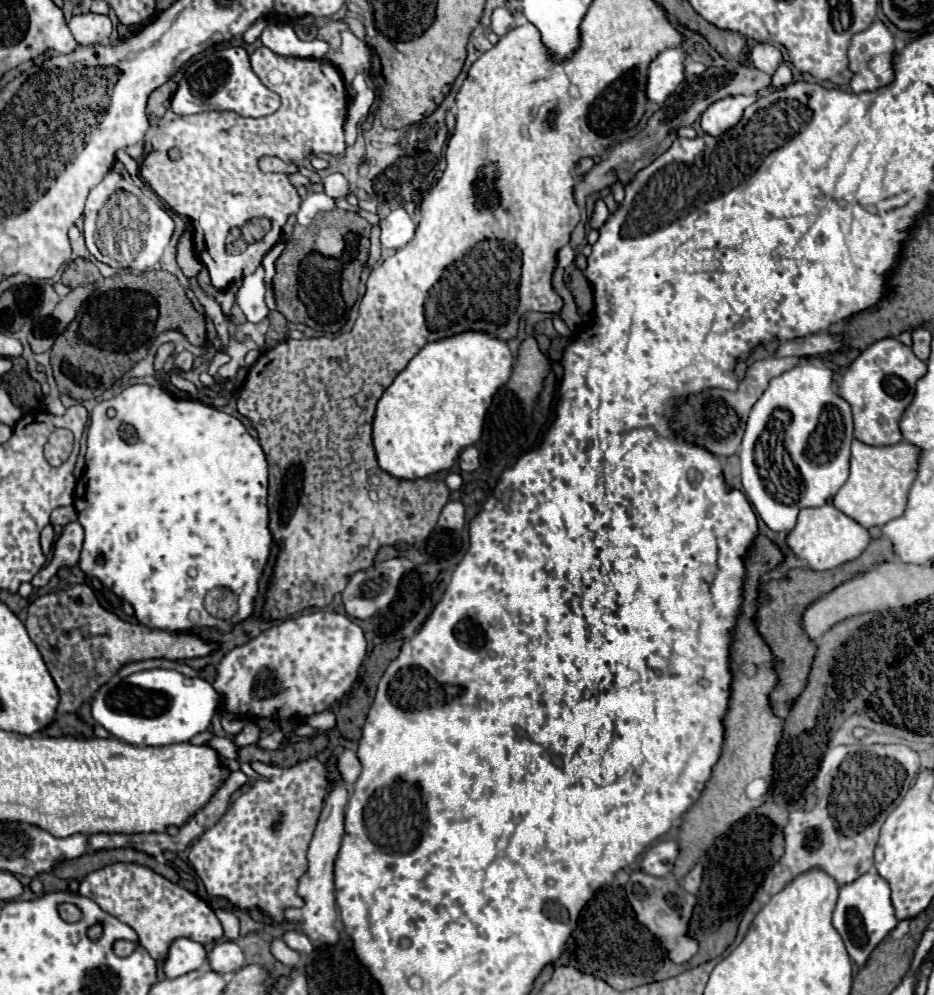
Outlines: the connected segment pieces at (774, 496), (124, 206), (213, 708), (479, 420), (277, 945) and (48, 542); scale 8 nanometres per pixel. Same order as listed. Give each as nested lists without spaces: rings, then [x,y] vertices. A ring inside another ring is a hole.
[[[804,362],[770,380],[766,392],[752,406],[738,450],[744,490],[768,528],[774,532],[788,532],[794,528],[800,508],[824,506],[834,498],[848,478],[850,442],[854,438],[852,430],[852,410],[850,404],[836,394],[832,368],[816,362]]]
[[[110,172],[90,192],[84,216],[86,248],[96,260],[112,268],[132,268],[138,272],[152,270],[174,234],[174,220],[170,212],[160,206],[156,194],[150,188],[138,188],[116,172]]]
[[[144,670],[136,672],[128,678],[118,678],[106,682],[96,694],[92,702],[92,716],[96,722],[100,722],[112,736],[134,744],[134,746],[168,746],[168,744],[178,744],[178,742],[188,742],[192,736],[208,730],[212,718],[220,710],[220,696],[202,678],[188,678],[182,676],[176,670]]]
[[[464,332],[436,344],[426,344],[410,364],[394,378],[376,404],[372,420],[372,440],[378,466],[398,480],[418,480],[450,470],[464,446],[478,442],[484,426],[486,410],[492,396],[508,382],[512,374],[512,354],[508,344],[484,332]]]
[[[275,939],[271,945],[274,957],[285,965],[297,965],[297,952],[290,949],[282,939]]]
[[[48,524],[42,532],[40,532],[40,546],[42,546],[42,552],[48,556],[50,550],[52,550],[52,542],[54,542],[54,530],[52,526]]]

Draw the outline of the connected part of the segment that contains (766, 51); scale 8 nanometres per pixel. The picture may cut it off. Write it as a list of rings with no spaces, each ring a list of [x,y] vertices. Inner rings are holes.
[[[756,44],[752,48],[752,62],[758,70],[766,74],[774,74],[776,68],[782,64],[782,54],[772,44]]]

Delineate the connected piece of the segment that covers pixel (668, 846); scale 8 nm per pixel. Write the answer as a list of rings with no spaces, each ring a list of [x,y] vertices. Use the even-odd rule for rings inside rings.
[[[674,840],[658,842],[644,854],[640,862],[640,870],[650,876],[668,876],[674,868],[676,856],[678,856],[678,842]]]

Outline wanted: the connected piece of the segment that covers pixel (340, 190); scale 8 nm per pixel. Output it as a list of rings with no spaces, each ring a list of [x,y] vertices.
[[[328,174],[326,178],[322,178],[322,186],[324,186],[324,192],[332,198],[350,194],[350,184],[342,174]]]

